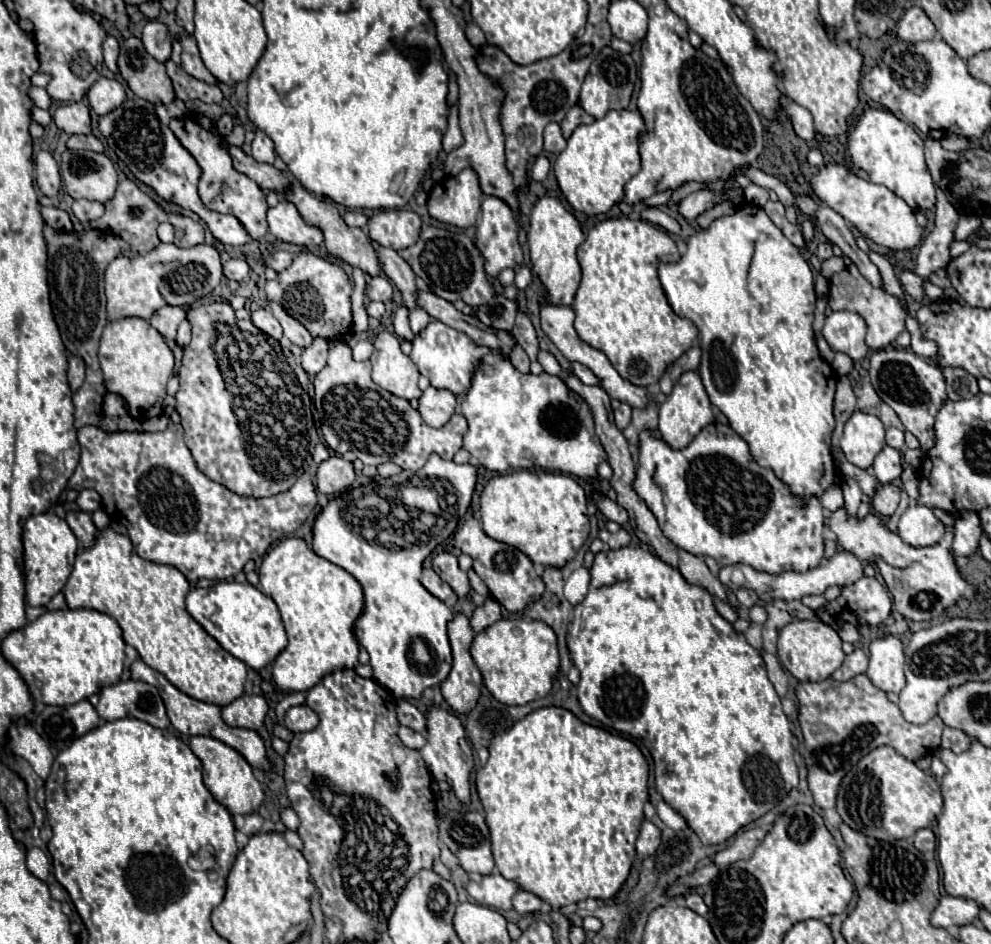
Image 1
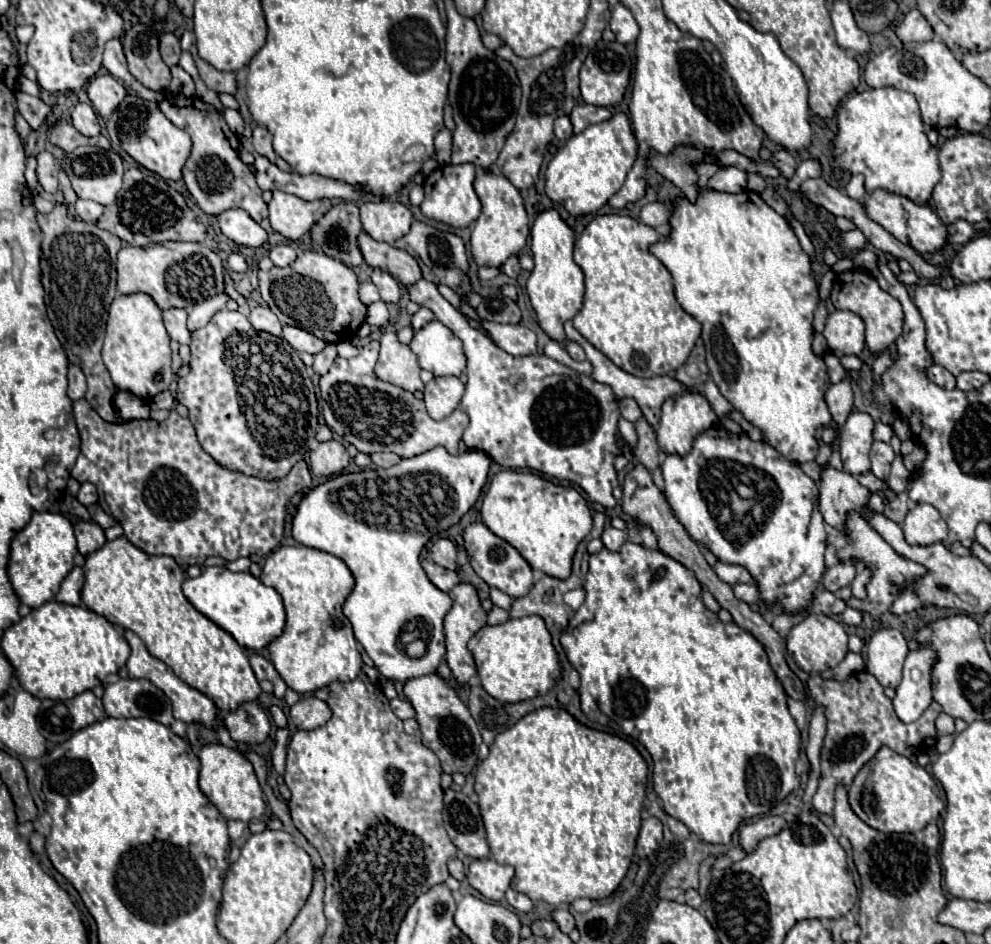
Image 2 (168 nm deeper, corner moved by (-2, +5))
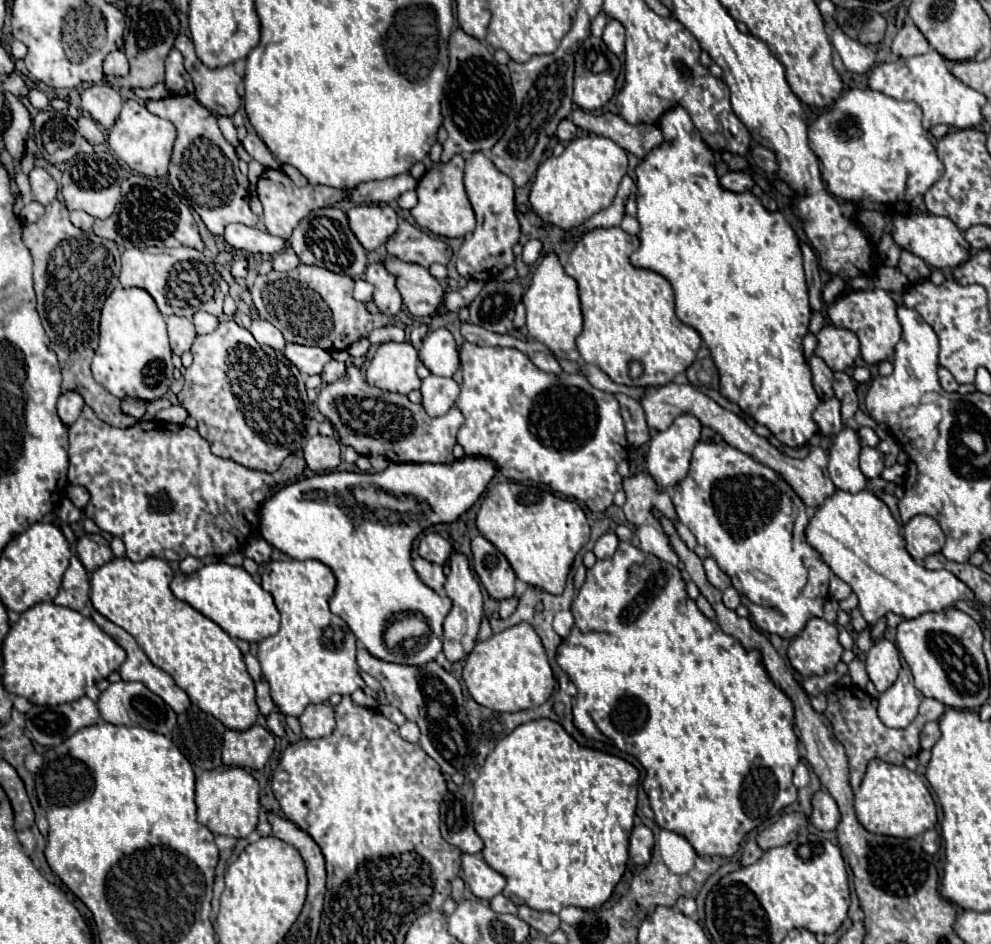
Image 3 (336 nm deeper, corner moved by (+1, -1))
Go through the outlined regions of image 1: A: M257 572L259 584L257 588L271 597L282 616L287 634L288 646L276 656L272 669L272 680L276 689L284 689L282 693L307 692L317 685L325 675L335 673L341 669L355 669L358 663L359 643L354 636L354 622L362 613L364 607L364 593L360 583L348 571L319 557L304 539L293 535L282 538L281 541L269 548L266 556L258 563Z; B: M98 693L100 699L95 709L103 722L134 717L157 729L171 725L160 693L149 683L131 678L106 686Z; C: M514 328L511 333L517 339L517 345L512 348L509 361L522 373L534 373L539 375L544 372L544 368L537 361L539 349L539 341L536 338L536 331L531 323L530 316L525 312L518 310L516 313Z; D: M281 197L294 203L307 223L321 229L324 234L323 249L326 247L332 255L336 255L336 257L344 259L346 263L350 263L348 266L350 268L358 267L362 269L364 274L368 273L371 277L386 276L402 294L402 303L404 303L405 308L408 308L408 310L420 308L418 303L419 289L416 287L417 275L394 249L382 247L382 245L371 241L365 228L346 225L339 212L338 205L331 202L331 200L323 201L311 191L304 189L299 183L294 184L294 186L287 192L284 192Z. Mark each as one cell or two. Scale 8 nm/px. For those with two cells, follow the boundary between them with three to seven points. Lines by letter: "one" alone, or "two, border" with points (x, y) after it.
A: one
B: one
C: two, border (517, 345), (519, 344), (525, 351), (530, 371)
D: two, border (371, 241), (371, 245), (377, 253), (383, 275)

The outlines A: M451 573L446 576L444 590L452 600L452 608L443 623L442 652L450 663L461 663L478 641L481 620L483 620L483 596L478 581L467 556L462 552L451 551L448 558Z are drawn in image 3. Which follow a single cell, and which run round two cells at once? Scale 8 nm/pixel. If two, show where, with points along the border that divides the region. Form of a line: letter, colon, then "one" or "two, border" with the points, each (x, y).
A: one

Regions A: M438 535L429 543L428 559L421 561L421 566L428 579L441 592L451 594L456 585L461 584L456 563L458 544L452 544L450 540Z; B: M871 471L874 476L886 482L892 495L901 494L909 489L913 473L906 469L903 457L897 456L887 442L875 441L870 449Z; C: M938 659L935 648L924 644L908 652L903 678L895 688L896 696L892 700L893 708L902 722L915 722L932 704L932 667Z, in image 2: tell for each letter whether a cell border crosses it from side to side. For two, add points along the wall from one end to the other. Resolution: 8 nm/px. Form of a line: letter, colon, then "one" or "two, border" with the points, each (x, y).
A: two, border (428, 558), (442, 567), (456, 572)
B: two, border (896, 454), (891, 462), (886, 481)
C: one

